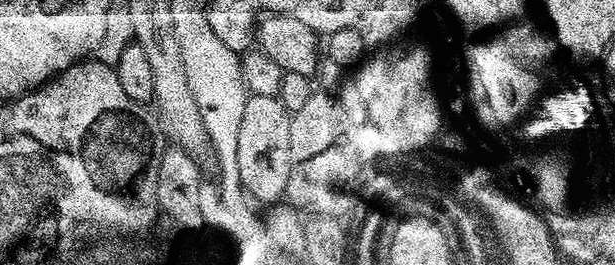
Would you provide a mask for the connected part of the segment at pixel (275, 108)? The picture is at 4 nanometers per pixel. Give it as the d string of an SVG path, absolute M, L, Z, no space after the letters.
M249 95L239 128L239 151L236 152L241 187L249 197L266 203L282 200L291 179L292 116L278 96Z

